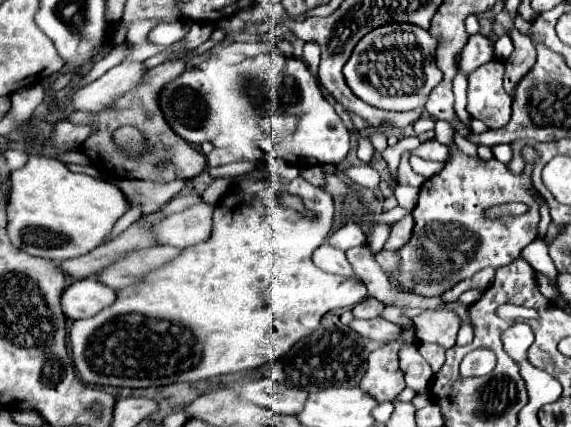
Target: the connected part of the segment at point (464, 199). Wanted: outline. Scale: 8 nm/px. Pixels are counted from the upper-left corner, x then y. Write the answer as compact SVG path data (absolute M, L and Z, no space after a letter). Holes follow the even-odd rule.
M452 141L448 145L448 161L446 161L444 169L440 173L436 173L434 177L430 177L420 189L420 201L414 207L414 219L416 219L414 235L412 235L410 243L398 251L402 287L406 291L412 289L416 295L438 297L444 291L448 291L450 287L454 287L458 281L470 279L474 273L482 271L484 267L498 269L498 267L512 263L514 259L520 257L520 251L538 237L540 201L542 199L532 183L530 169L524 169L520 175L514 175L498 159L484 161L480 157L470 157L470 155L462 153L456 147L456 143ZM508 201L510 203L514 203L514 201L526 203L530 207L530 211L526 215L506 216L495 220L490 220L482 215L482 211L486 211L486 207L492 207L498 203L508 203Z

